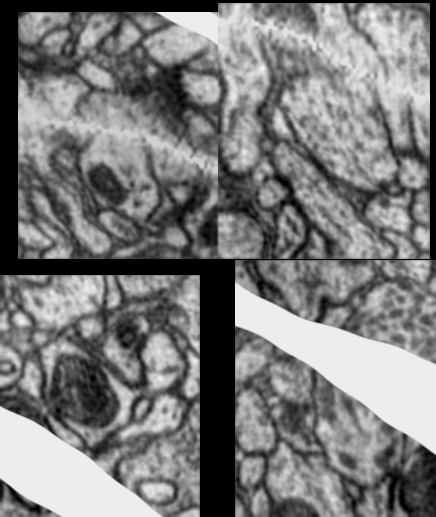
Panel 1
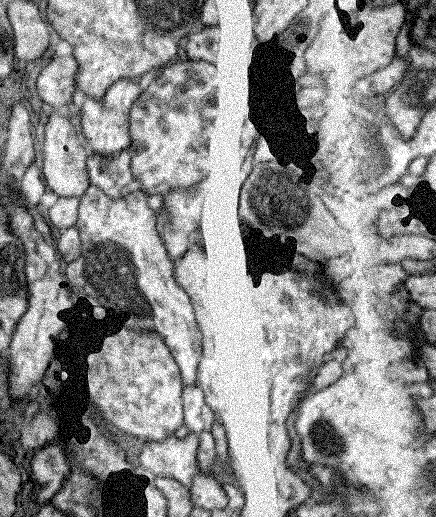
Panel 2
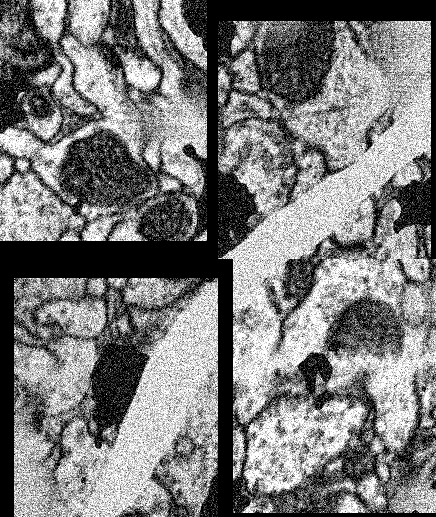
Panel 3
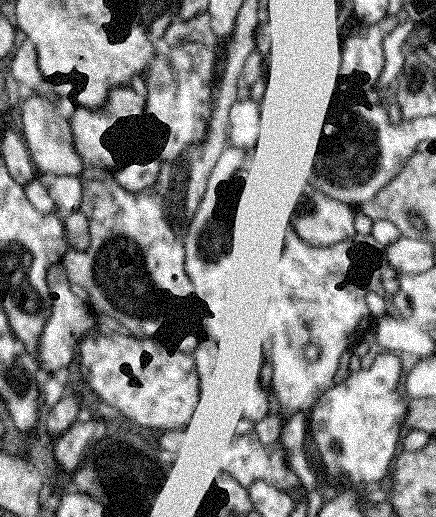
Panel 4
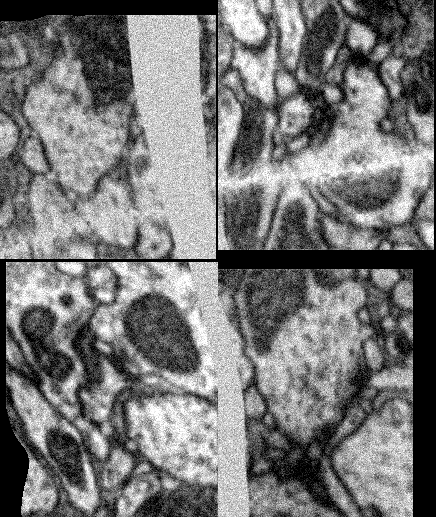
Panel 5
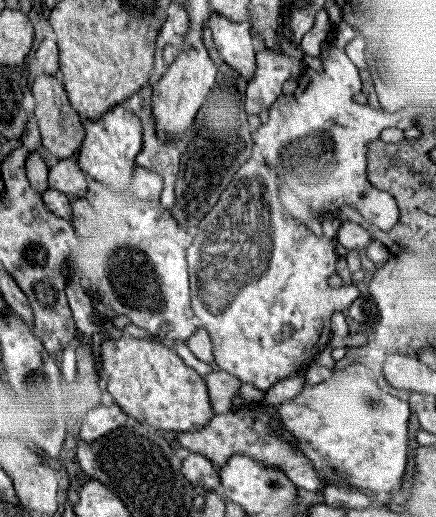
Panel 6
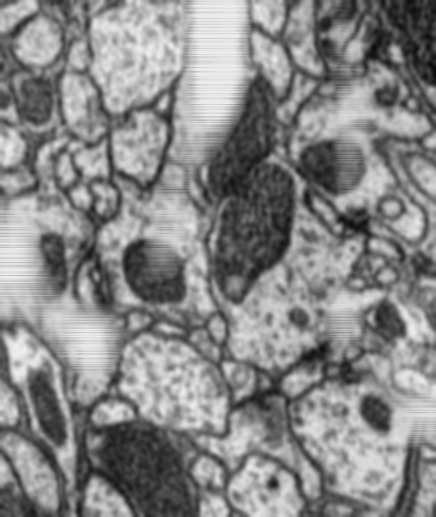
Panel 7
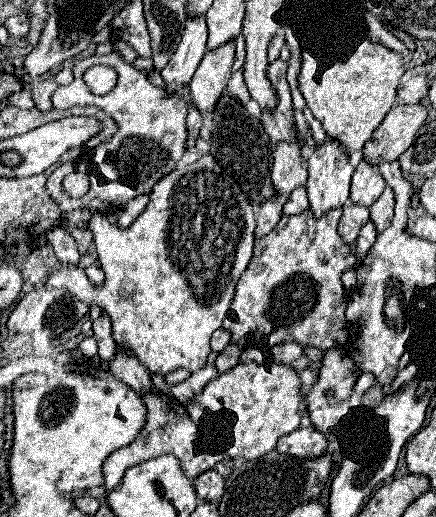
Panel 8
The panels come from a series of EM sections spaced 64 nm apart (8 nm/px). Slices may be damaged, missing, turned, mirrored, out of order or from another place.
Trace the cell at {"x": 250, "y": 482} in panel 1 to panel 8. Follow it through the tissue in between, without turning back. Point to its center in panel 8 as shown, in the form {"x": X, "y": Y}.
{"x": 365, "y": 185}

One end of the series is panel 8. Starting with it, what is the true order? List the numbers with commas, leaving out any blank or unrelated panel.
8, 7, 6, 5, 4, 3, 2, 1

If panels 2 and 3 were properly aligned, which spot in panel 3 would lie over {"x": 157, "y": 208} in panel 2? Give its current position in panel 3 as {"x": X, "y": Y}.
{"x": 308, "y": 268}

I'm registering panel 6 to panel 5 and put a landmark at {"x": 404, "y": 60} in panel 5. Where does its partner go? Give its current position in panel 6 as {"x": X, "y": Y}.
{"x": 376, "y": 43}

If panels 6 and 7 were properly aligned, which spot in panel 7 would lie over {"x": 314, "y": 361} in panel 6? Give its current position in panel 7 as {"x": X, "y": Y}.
{"x": 325, "y": 357}

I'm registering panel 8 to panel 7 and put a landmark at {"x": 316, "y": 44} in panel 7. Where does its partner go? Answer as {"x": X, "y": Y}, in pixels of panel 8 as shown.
{"x": 179, "y": 41}

